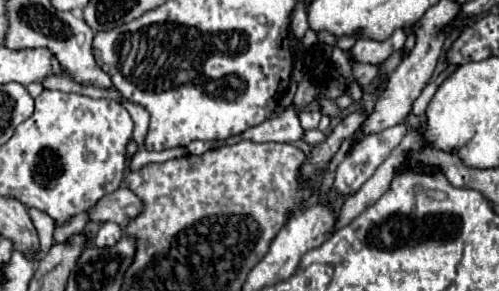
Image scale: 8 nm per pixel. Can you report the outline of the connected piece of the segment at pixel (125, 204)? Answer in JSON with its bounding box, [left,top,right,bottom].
[89,186,141,228]

